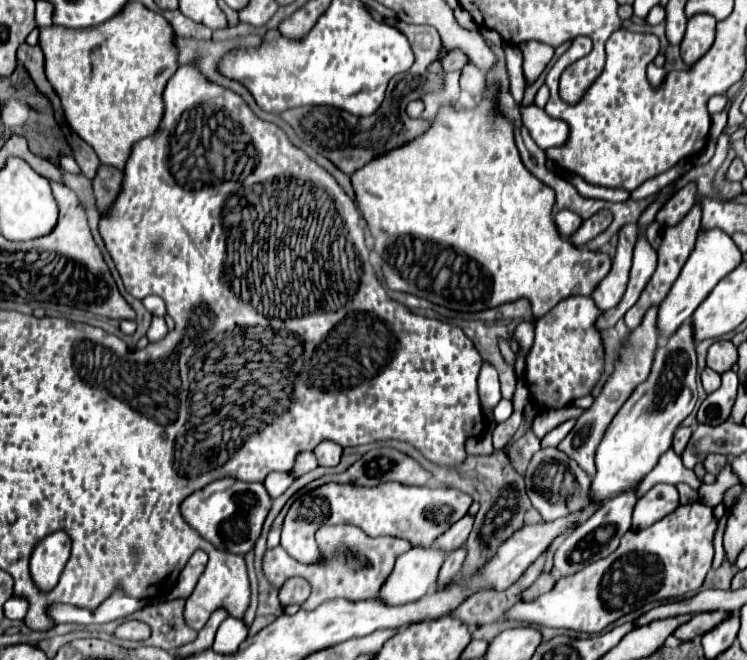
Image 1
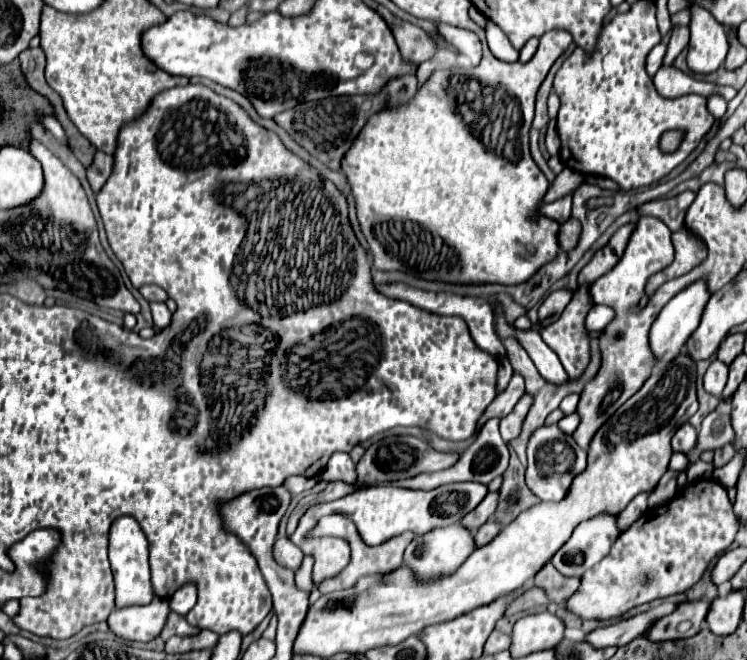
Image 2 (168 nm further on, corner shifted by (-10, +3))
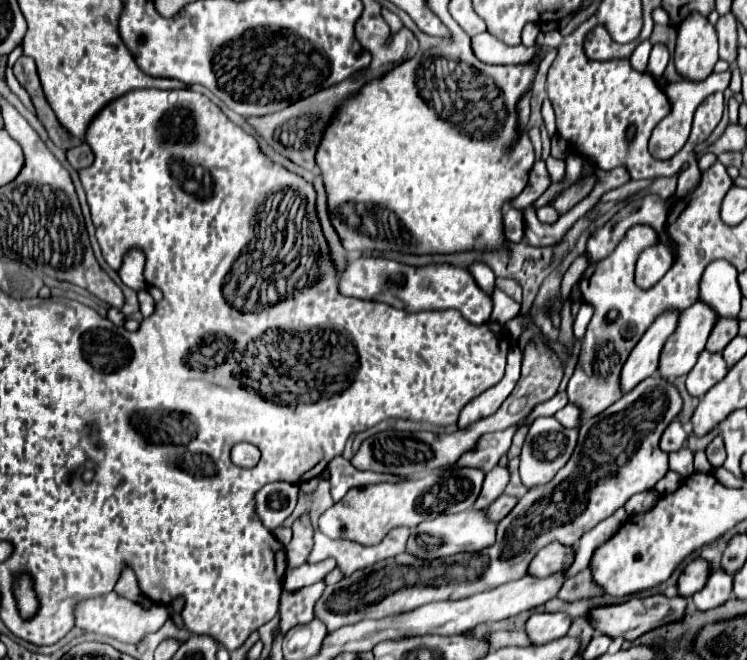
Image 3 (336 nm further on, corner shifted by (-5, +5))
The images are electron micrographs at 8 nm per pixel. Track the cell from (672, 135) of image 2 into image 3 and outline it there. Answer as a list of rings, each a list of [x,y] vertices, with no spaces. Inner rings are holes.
[[[731,69],[723,71],[723,73],[711,73],[705,81],[677,81],[677,83],[667,83],[663,87],[667,99],[671,101],[673,109],[669,111],[669,115],[665,119],[661,119],[657,123],[657,127],[653,129],[653,135],[651,135],[651,141],[649,141],[649,151],[653,157],[657,159],[669,159],[673,157],[686,141],[691,132],[692,121],[695,113],[695,109],[703,103],[705,97],[709,97],[711,93],[715,91],[725,91],[729,87],[729,81],[731,81]]]

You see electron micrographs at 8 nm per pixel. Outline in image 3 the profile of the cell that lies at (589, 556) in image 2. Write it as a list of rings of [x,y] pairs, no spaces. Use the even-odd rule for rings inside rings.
[[[547,545],[543,547],[533,561],[529,563],[529,575],[533,577],[547,577],[549,573],[555,573],[557,569],[569,567],[573,563],[573,549],[565,545]]]

